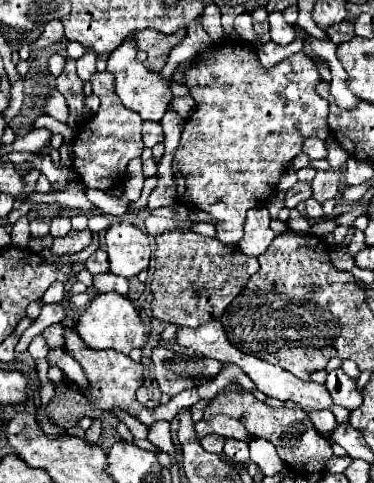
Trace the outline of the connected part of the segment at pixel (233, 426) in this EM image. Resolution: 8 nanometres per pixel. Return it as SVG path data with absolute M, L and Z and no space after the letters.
M214 415L210 417L208 421L200 421L194 425L194 433L196 433L196 439L200 441L202 437L210 435L210 433L216 433L216 435L224 435L224 437L230 437L230 439L238 439L238 441L250 441L250 433L246 431L246 427L234 419L234 417L228 417L228 415Z

